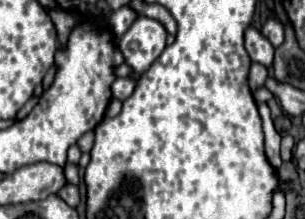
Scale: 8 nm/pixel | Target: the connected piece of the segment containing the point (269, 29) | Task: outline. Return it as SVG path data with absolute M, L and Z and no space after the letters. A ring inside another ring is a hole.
M271 18L271 20L265 22L261 34L263 34L275 48L283 44L283 24L281 24L279 20L275 20L275 18Z

